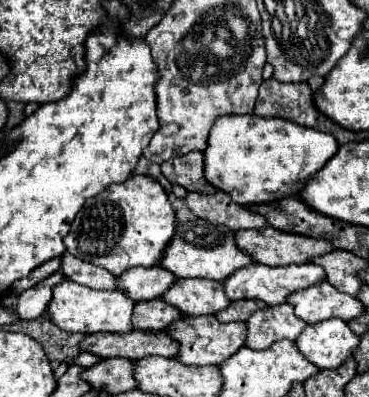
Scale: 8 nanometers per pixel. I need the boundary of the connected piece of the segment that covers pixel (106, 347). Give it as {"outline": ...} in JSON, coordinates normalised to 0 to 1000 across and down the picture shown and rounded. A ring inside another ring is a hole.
{"outline":[[[355,831],[339,841],[236,841],[214,877],[268,902],[328,897],[344,907],[377,907],[409,892],[469,902],[480,897],[485,866],[447,846],[447,836]]]}

